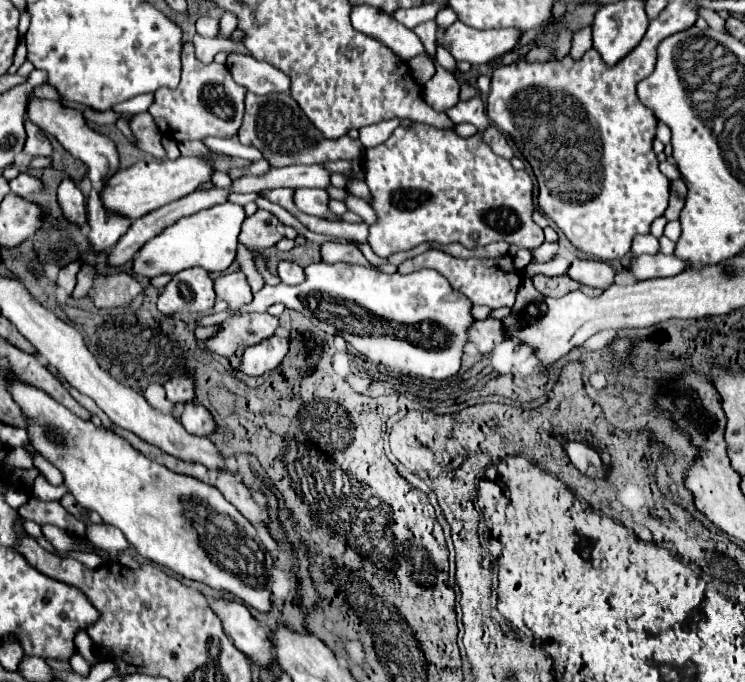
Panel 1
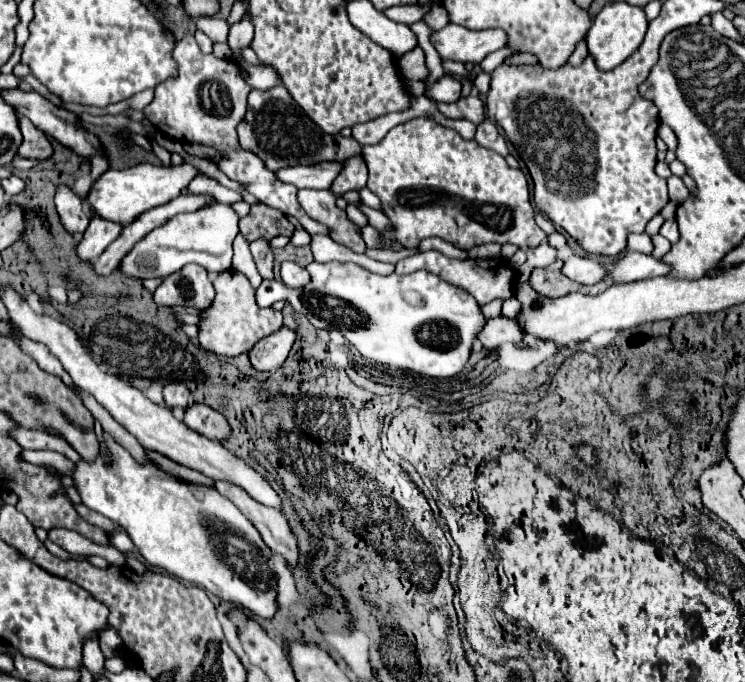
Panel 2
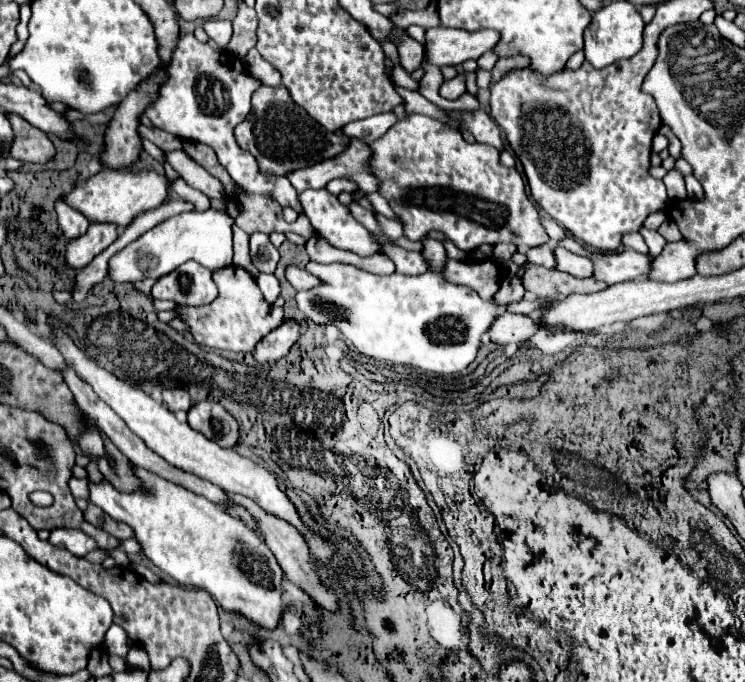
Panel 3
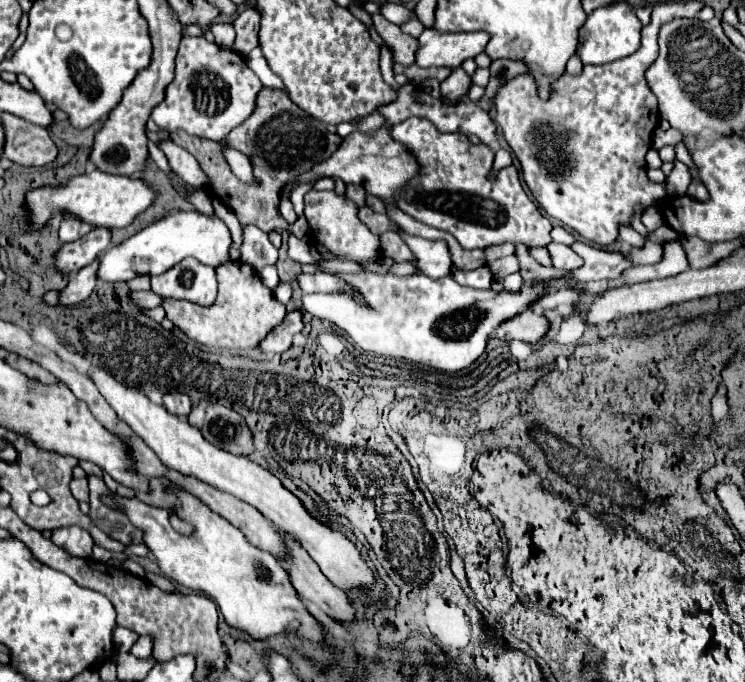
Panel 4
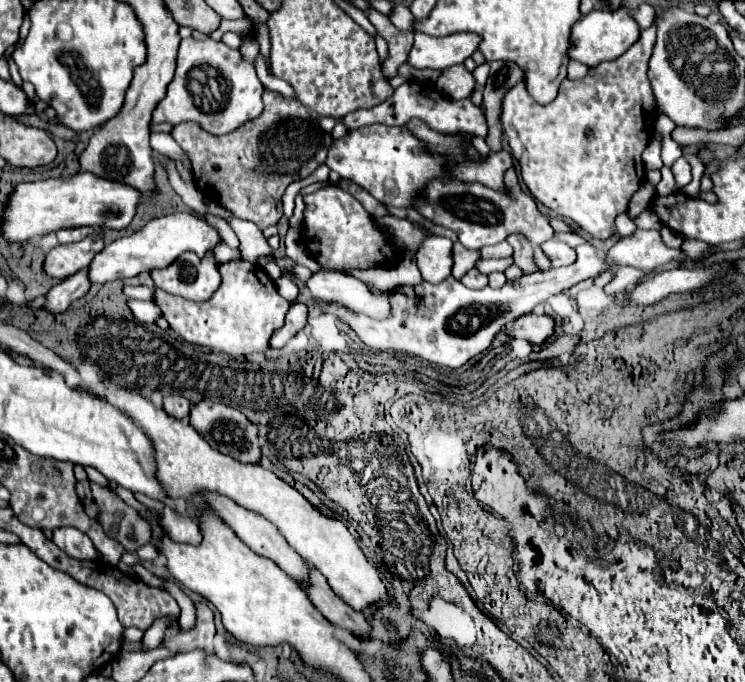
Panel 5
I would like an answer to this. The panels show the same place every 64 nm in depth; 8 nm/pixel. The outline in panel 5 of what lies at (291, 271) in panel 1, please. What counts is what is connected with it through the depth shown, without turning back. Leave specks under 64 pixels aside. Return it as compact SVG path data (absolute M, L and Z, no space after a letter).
M334 270L316 272L306 280L306 286L314 298L344 304L346 308L352 308L354 312L364 312L372 318L388 316L386 294L372 296L372 292L368 292L362 280L352 278L348 274L334 272Z

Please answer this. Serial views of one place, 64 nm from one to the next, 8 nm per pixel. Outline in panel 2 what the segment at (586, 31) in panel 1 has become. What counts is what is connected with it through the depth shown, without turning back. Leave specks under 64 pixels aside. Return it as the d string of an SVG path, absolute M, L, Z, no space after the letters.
M580 40L580 44L576 44L576 50L572 52L572 56L570 56L570 64L574 64L574 66L580 66L582 64L582 60L588 56L588 46L586 46L586 40Z

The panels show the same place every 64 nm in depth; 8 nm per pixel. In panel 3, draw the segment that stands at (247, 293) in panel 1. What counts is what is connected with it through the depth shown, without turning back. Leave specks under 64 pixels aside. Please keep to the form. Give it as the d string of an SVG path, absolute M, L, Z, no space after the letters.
M228 266L216 270L214 282L218 286L218 298L214 302L210 302L208 306L180 308L182 320L190 326L190 332L198 344L230 352L250 352L260 338L264 338L268 332L282 324L284 310L264 302L264 298L260 298L260 288L256 280L250 278L250 274L242 268L236 270L234 266Z

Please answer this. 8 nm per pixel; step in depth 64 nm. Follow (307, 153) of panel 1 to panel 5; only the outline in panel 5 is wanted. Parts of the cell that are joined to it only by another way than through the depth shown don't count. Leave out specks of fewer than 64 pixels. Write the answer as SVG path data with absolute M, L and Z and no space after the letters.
M264 90L262 94L264 110L258 118L244 122L240 128L224 134L212 136L204 132L198 124L178 124L172 130L172 138L180 144L180 148L190 156L194 166L194 184L198 190L208 196L212 202L218 202L226 210L230 210L236 218L254 222L260 230L268 226L276 226L282 218L282 194L286 186L294 180L310 176L320 164L324 164L328 154L328 144L324 138L324 130L318 124L316 114L304 108L294 98L284 98L278 92Z

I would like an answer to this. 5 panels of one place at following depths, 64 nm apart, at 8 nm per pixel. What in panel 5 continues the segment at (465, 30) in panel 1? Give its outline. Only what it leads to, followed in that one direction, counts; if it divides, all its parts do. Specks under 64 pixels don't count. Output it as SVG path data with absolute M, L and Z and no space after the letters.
M416 32L414 48L408 56L408 64L414 68L436 68L446 70L454 64L462 64L470 58L480 44L480 36L472 32L458 32L450 36L430 36Z

